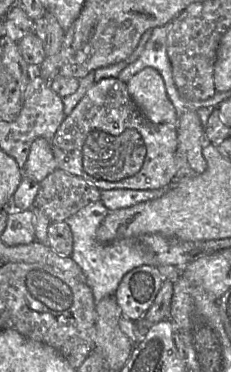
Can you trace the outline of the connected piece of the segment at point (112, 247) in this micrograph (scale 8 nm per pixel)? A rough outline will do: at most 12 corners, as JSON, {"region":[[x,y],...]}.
{"region":[[101,201],[65,220],[71,257],[96,303],[123,277],[160,265],[137,238],[97,240],[109,212]]}

